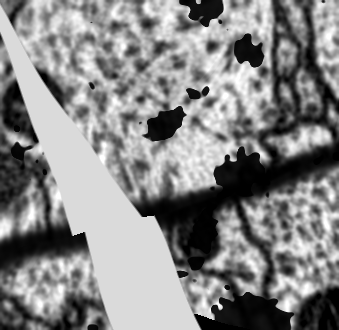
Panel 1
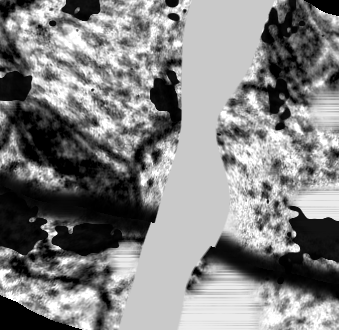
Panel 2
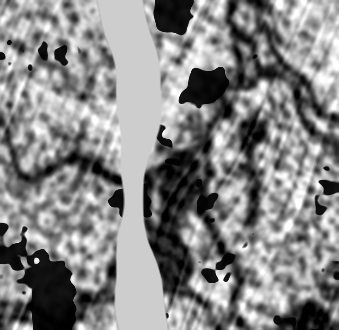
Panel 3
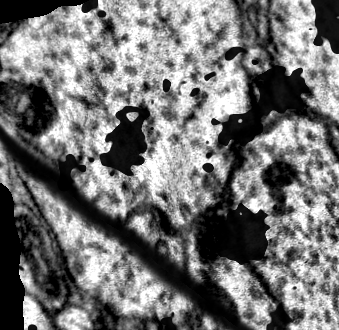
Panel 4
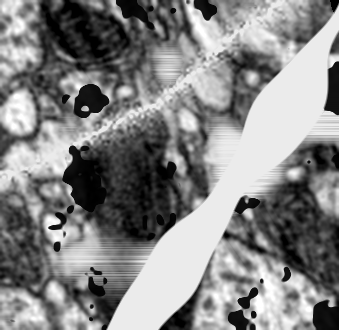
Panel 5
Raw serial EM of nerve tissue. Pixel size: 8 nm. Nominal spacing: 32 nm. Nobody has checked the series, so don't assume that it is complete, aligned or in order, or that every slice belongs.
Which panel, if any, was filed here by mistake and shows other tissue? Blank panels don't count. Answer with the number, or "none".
5

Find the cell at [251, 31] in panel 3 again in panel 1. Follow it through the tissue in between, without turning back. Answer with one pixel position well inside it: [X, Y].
[287, 52]

